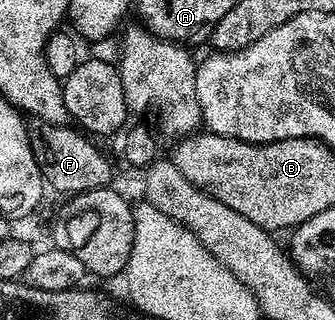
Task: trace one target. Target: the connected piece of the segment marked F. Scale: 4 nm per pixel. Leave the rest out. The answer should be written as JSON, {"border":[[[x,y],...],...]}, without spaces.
{"border":[[[30,118],[28,129],[30,132],[30,147],[32,148],[32,156],[36,156],[36,164],[42,173],[43,183],[47,187],[50,186],[54,190],[59,190],[65,196],[73,196],[75,194],[84,194],[88,190],[101,190],[109,187],[110,182],[114,178],[114,166],[110,163],[110,158],[97,146],[93,137],[87,136],[79,129],[73,128],[71,125],[57,126],[51,122],[45,122],[39,118]]]}

